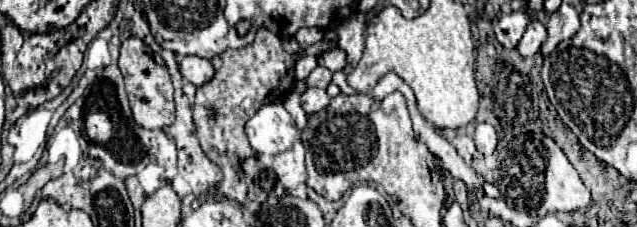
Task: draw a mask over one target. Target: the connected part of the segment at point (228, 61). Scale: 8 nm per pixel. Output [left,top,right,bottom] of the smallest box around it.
[193,29,335,199]

